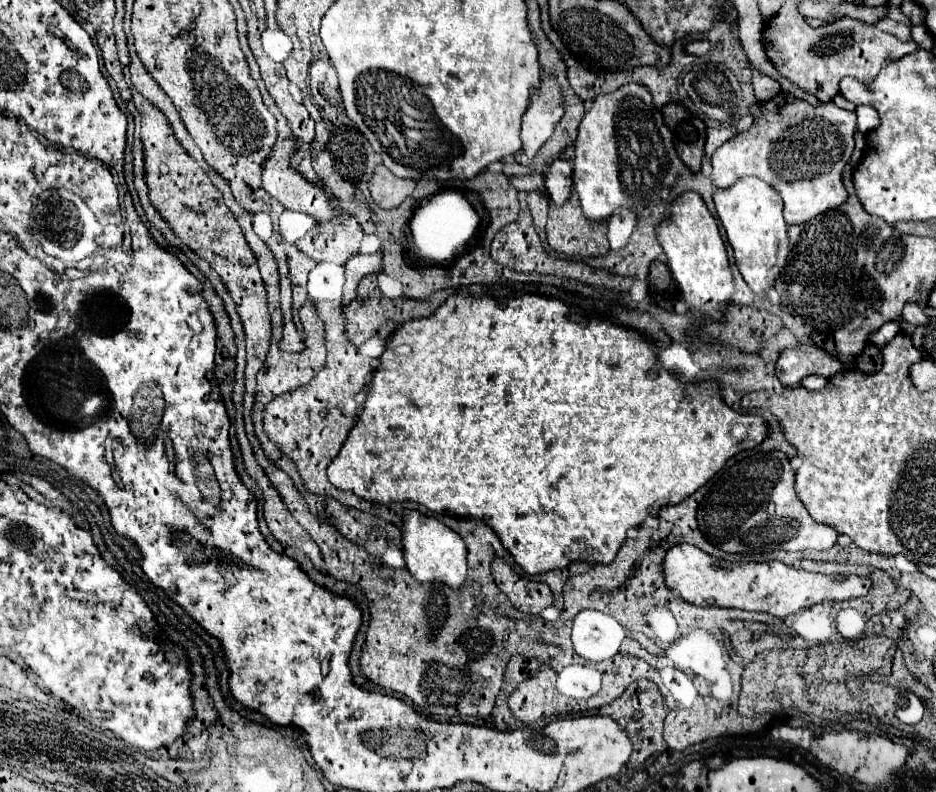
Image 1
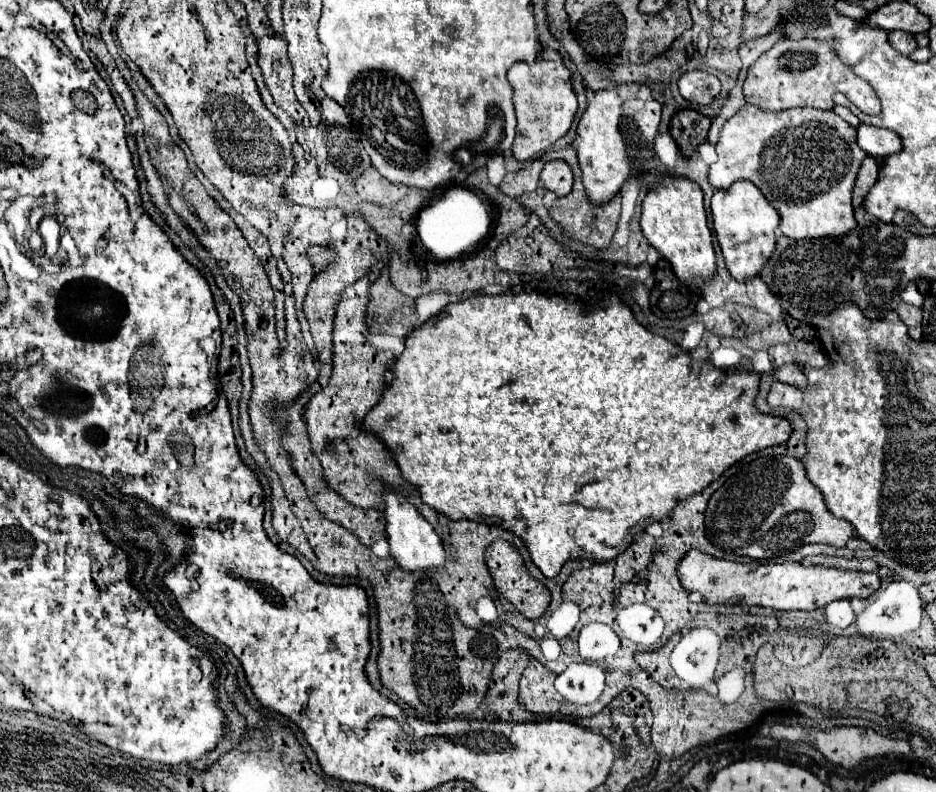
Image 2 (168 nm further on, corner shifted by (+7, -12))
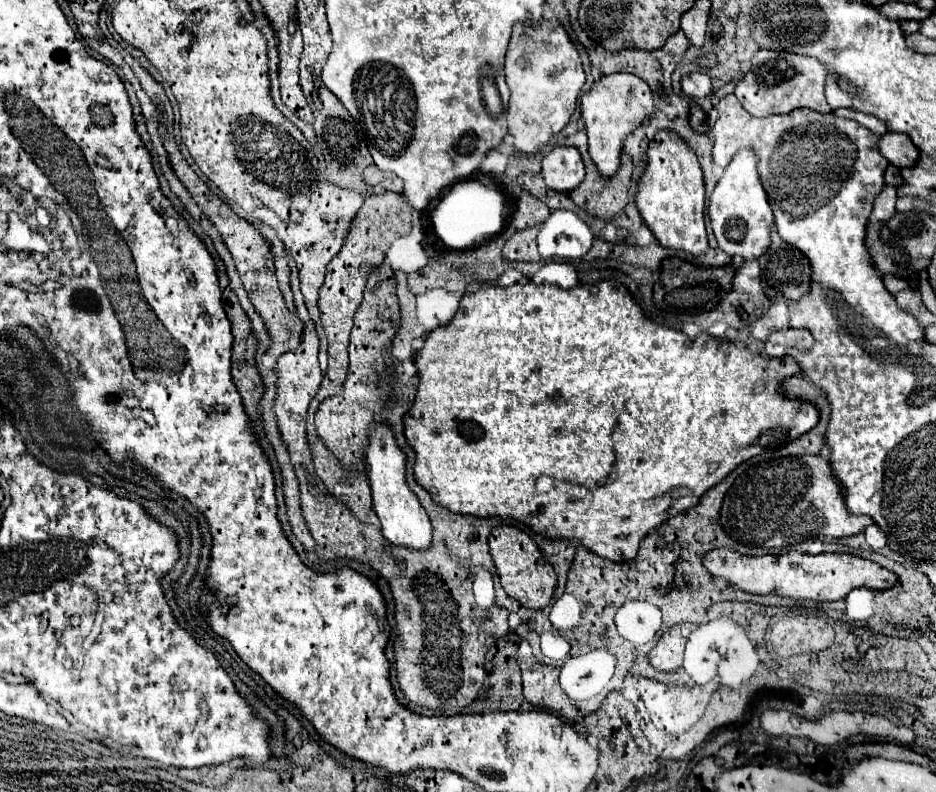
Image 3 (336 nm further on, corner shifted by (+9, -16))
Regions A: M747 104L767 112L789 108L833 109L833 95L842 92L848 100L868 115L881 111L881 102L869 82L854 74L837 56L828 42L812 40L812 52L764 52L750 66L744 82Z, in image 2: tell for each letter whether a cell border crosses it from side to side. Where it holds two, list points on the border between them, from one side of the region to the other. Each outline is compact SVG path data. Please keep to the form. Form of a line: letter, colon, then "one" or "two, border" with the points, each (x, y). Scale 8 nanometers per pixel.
A: one

